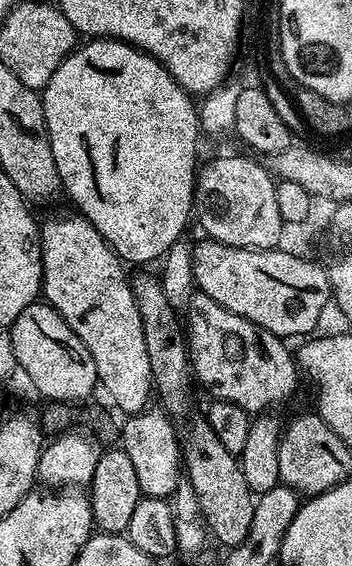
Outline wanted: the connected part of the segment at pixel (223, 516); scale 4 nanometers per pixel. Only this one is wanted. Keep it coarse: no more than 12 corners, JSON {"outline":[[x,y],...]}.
{"outline":[[196,417],[182,469],[209,534],[242,544],[256,502],[237,454]]}

